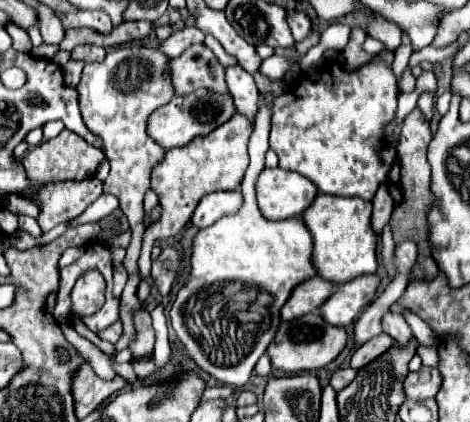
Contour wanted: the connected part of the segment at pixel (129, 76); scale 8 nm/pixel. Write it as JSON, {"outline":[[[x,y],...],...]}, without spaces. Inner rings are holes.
{"outline":[[[130,45],[130,47],[118,47],[110,49],[106,59],[100,63],[86,63],[82,71],[82,79],[78,85],[80,93],[80,111],[86,127],[100,135],[104,139],[106,157],[110,161],[110,175],[104,181],[104,191],[112,193],[120,199],[120,209],[130,221],[132,229],[132,241],[126,247],[124,267],[128,271],[128,281],[121,296],[120,320],[123,323],[123,334],[116,345],[116,353],[128,347],[135,338],[133,314],[142,308],[143,302],[136,295],[140,283],[138,257],[140,257],[140,243],[142,243],[142,199],[144,193],[150,187],[150,173],[154,165],[158,165],[164,159],[164,149],[156,145],[146,133],[148,117],[154,109],[160,105],[166,105],[172,101],[172,81],[168,81],[168,57],[154,49],[144,45]]]}

